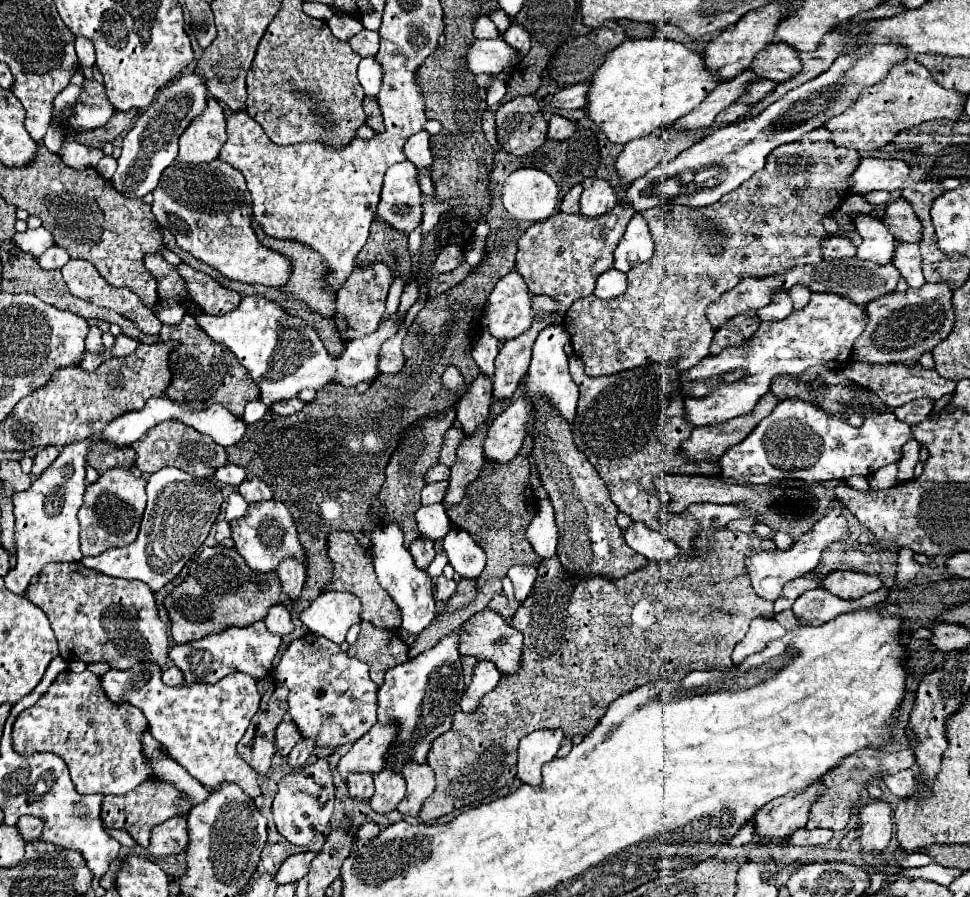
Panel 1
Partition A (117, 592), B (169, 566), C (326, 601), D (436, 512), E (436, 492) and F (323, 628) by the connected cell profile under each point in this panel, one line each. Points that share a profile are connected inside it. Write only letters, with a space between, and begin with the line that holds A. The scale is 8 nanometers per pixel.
A
B
C F
D
E

